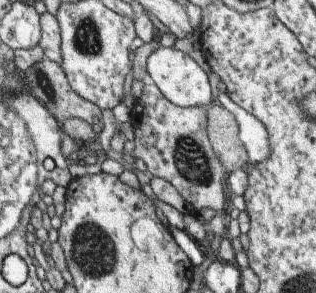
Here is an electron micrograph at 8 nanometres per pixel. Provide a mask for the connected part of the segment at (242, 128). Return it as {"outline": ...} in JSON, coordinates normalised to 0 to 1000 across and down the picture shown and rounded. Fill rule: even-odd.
{"outline":[[[712,314],[693,321],[693,341],[684,352],[699,355],[744,392],[759,474],[791,532],[794,560],[839,553],[854,536],[854,491],[842,430],[807,392],[737,348]]]}

